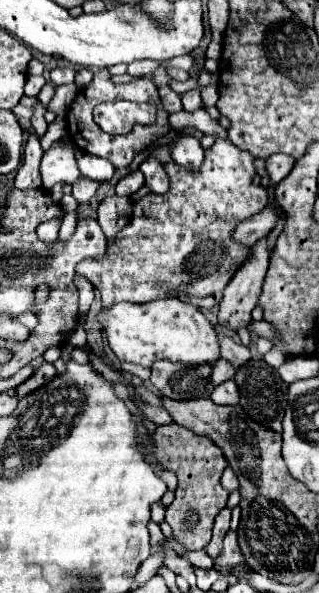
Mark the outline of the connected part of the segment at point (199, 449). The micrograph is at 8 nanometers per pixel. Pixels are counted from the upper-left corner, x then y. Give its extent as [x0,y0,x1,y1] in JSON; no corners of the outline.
[145,426,229,550]

